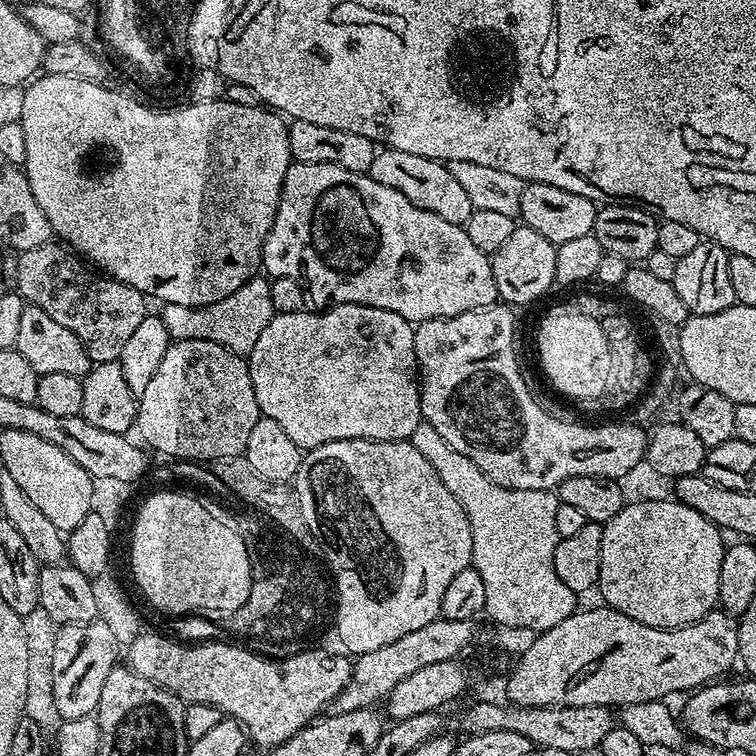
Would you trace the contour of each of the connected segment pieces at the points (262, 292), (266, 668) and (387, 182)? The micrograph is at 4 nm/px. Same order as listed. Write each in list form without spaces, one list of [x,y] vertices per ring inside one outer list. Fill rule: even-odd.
[[[257,274],[238,286],[234,294],[226,294],[226,298],[219,302],[210,302],[197,308],[166,304],[159,309],[158,315],[172,340],[214,342],[236,356],[247,358],[250,350],[254,350],[258,338],[265,332],[266,326],[270,326],[270,322],[278,314],[274,310],[274,301],[270,299],[269,281],[263,275]]]
[[[149,630],[142,631],[132,644],[127,645],[126,652],[128,652],[127,667],[137,672],[139,676],[146,678],[150,682],[154,682],[168,692],[174,693],[175,696],[180,697],[181,700],[188,704],[209,704],[217,708],[225,717],[240,721],[244,726],[247,739],[251,743],[253,740],[254,743],[261,744],[261,749],[264,750],[275,748],[276,745],[286,742],[294,734],[298,734],[298,730],[302,730],[307,724],[317,719],[331,705],[332,699],[344,689],[352,673],[352,660],[344,654],[331,656],[328,652],[300,652],[297,656],[286,657],[285,660],[263,660],[262,657],[255,656],[254,653],[247,652],[246,649],[239,648],[236,644],[179,644],[176,640],[167,640],[166,637],[159,636],[156,632],[149,632]]]
[[[384,146],[377,151],[374,162],[370,162],[367,175],[374,178],[374,182],[382,182],[382,186],[390,186],[390,190],[398,190],[398,194],[410,198],[414,206],[430,210],[430,214],[438,214],[438,218],[446,218],[446,222],[463,226],[474,211],[466,189],[450,174],[447,163]]]

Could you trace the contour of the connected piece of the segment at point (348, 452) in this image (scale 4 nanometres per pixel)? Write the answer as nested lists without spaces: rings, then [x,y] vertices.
[[[339,440],[338,442],[326,442],[317,448],[309,448],[303,453],[300,469],[294,481],[294,491],[298,502],[302,506],[302,514],[310,526],[310,530],[320,542],[320,552],[336,579],[336,636],[345,653],[353,657],[362,654],[370,654],[370,650],[378,650],[381,646],[395,642],[397,638],[403,638],[426,626],[426,622],[434,622],[440,616],[442,606],[442,594],[446,586],[458,570],[466,570],[472,562],[472,527],[468,521],[468,515],[464,513],[464,507],[446,490],[442,478],[422,458],[422,454],[408,440]]]

